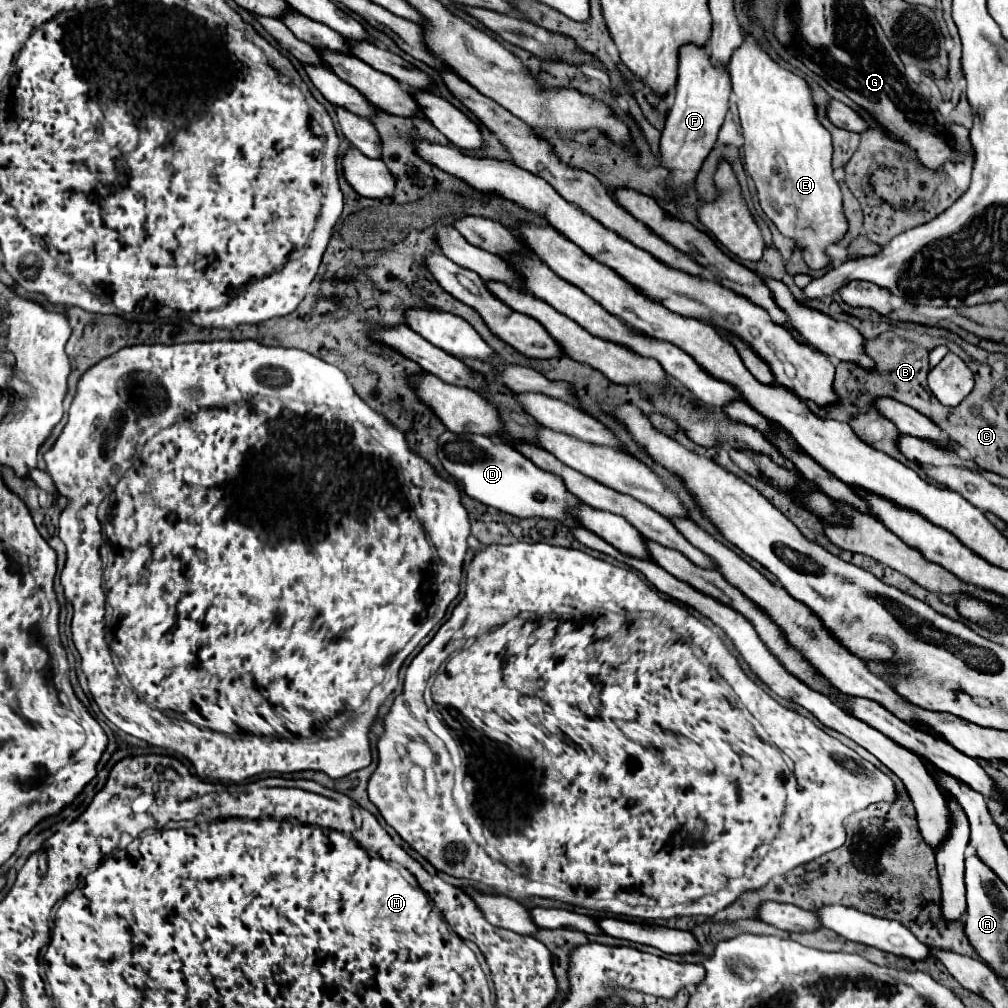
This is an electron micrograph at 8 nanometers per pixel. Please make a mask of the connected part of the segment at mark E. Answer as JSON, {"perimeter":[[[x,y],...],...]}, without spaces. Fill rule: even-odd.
{"perimeter":[[[746,37],[742,47],[732,55],[728,71],[742,125],[744,167],[758,189],[760,207],[782,235],[796,241],[796,245],[802,249],[802,259],[810,269],[826,269],[830,265],[826,249],[830,245],[836,245],[846,235],[848,221],[842,209],[840,187],[832,177],[830,133],[820,125],[816,117],[812,91],[802,77],[776,65],[752,37]]]}

